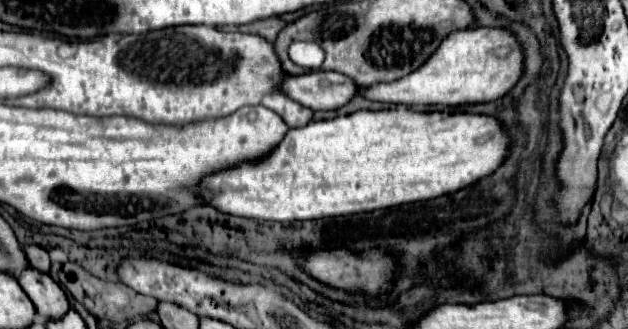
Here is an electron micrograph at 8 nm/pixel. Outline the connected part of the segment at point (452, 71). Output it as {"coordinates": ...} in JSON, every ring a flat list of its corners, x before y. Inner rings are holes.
{"coordinates":[[466,29,454,31,432,53,430,61,414,73,392,81,360,89,358,95,368,101,390,105,446,105,460,107,466,103,496,101,506,95,522,73,522,49,514,35,504,29]]}

